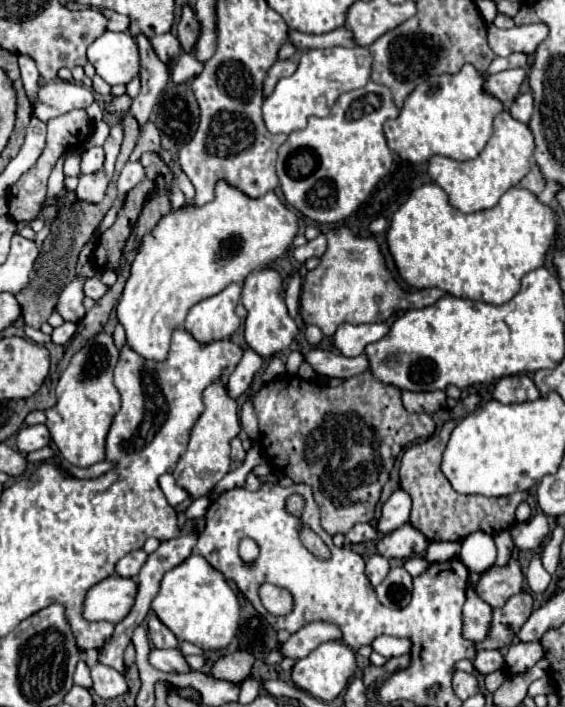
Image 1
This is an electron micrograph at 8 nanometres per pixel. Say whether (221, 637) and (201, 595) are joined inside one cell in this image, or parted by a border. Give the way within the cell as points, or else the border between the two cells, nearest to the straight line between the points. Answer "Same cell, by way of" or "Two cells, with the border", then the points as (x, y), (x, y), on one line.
Same cell, by way of (206, 637), (204, 623)

